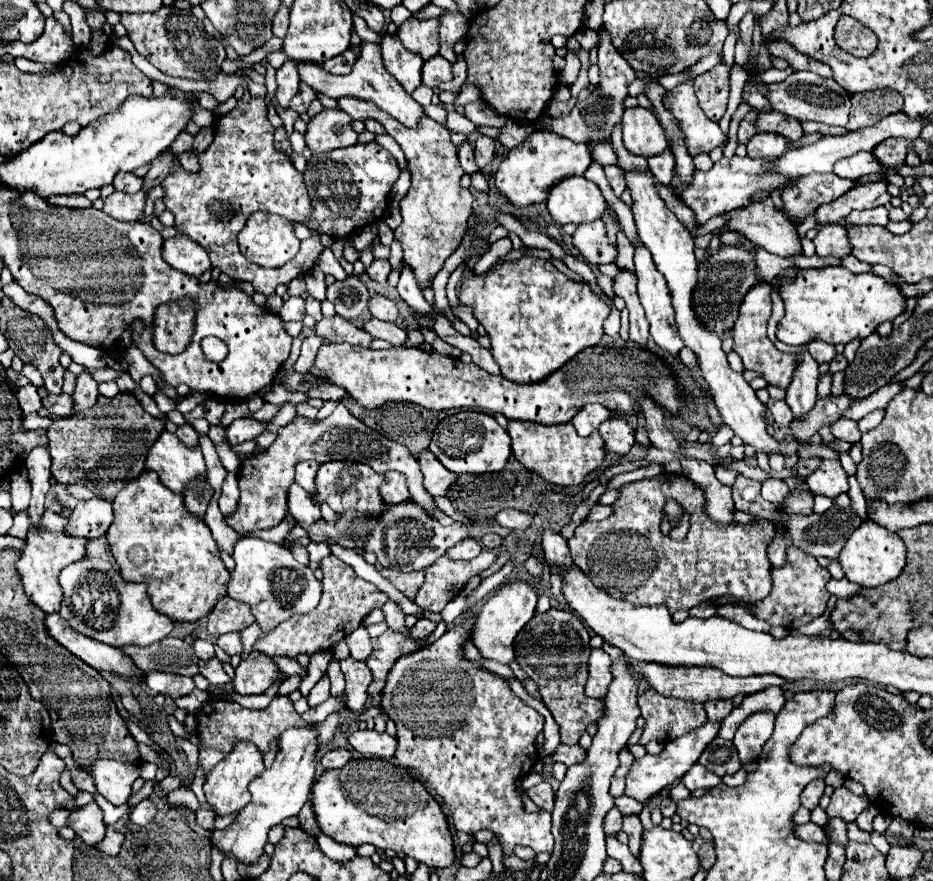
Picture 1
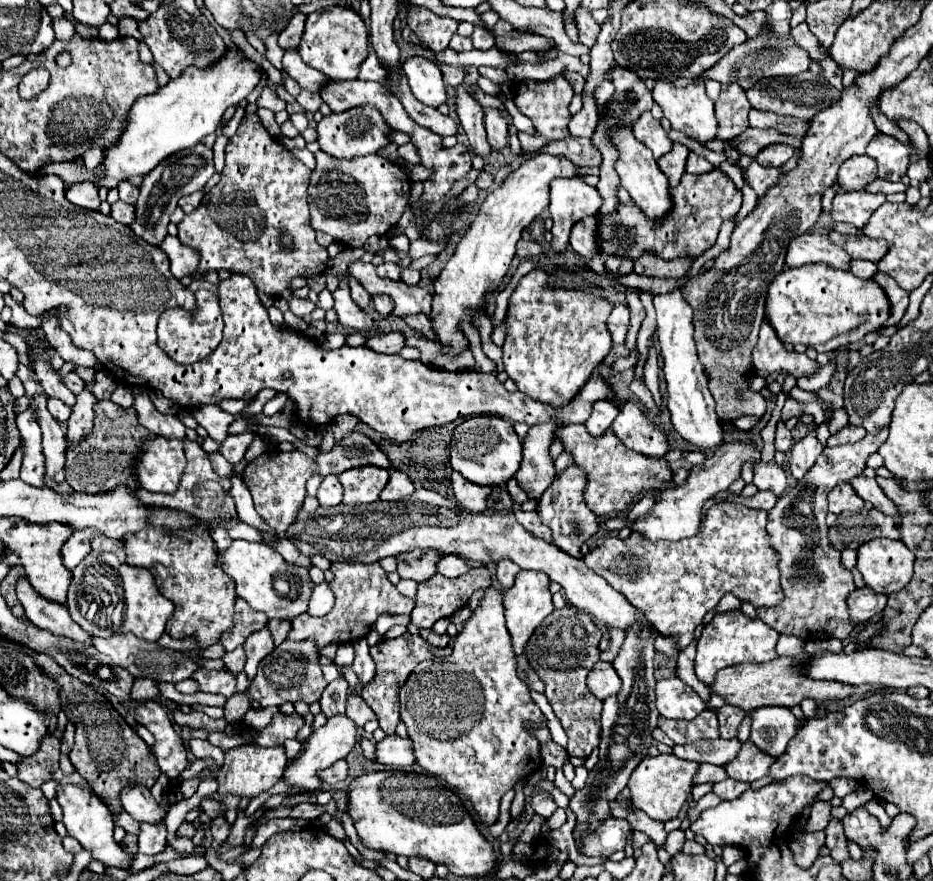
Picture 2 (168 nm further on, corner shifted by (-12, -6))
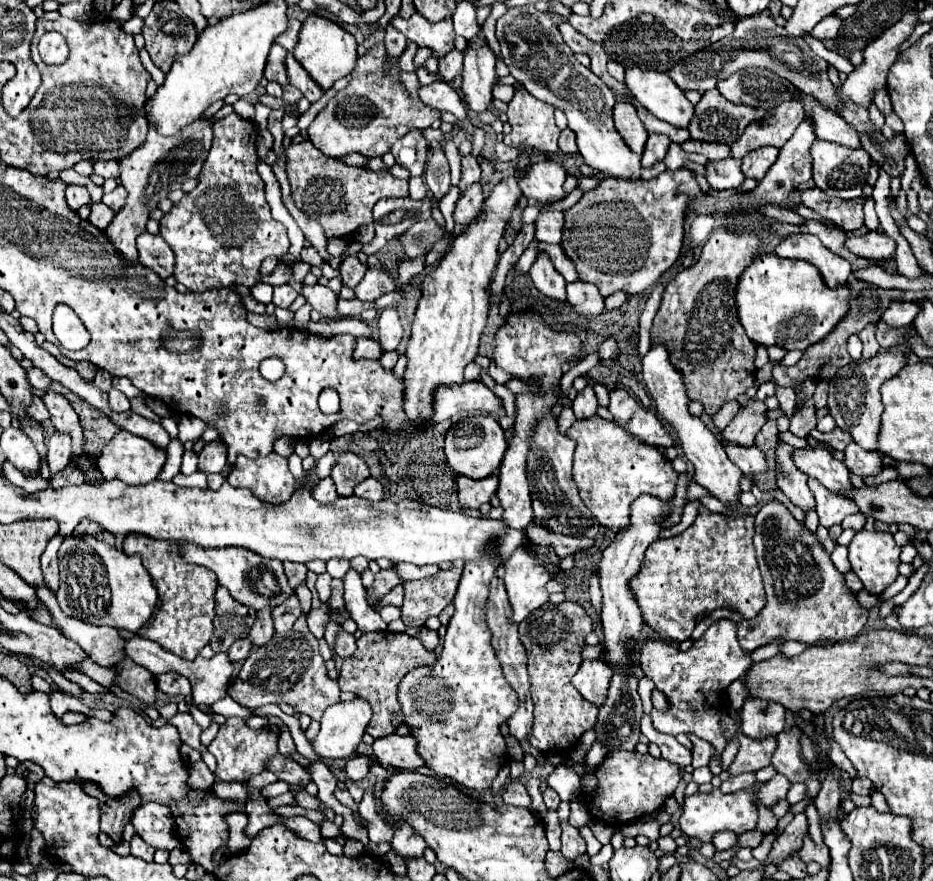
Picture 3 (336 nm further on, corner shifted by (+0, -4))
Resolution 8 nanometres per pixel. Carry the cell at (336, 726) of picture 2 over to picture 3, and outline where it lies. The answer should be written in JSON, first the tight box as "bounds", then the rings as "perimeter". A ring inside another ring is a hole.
{"bounds":[311,698,371,760],"perimeter":[[[355,698],[351,702],[337,702],[323,712],[321,730],[311,740],[313,750],[321,760],[351,758],[369,724],[371,708],[365,700]]]}

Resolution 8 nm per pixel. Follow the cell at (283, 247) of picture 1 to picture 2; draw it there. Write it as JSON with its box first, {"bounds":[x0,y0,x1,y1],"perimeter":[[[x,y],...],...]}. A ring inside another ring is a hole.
{"bounds":[309,152,409,248],"perimeter":[[[325,152],[315,154],[317,168],[311,172],[309,208],[311,226],[333,236],[347,248],[361,248],[369,236],[387,234],[409,204],[409,178],[383,156],[369,154],[351,160],[337,160]]]}

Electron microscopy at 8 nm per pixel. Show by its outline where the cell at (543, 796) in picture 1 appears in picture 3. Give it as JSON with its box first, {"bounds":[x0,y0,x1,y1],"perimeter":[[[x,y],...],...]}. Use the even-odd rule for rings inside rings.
{"bounds":[503,782,531,808],"perimeter":[[[509,782],[503,790],[503,802],[511,804],[511,806],[523,806],[523,808],[531,808],[531,798],[527,794],[527,788],[521,782]]]}

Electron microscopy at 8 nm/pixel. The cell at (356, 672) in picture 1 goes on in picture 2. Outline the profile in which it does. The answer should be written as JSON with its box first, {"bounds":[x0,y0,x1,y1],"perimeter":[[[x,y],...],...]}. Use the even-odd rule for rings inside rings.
{"bounds":[353,638,375,682],"perimeter":[[[359,638],[357,642],[353,642],[353,648],[355,648],[355,662],[353,662],[353,668],[359,676],[361,682],[369,682],[375,674],[375,662],[369,654],[369,644],[365,638]]]}

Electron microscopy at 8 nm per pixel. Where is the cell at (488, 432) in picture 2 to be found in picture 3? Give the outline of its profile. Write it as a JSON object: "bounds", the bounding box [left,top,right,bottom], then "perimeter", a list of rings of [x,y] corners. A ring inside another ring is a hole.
{"bounds":[445,414,507,480],"perimeter":[[[485,414],[469,416],[469,418],[453,424],[445,436],[445,456],[447,456],[449,466],[453,468],[455,474],[461,474],[461,476],[467,476],[473,480],[481,480],[485,476],[495,474],[503,462],[505,448],[507,448],[505,432],[501,430],[501,426],[495,418],[485,416]]]}

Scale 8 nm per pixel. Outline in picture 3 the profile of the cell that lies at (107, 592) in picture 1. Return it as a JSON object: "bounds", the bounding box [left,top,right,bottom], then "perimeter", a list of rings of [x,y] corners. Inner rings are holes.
{"bounds":[55,536,157,632],"perimeter":[[[91,536],[67,538],[59,552],[61,584],[55,594],[61,610],[77,620],[95,626],[113,626],[137,632],[151,618],[157,604],[157,590],[139,556],[127,556],[119,548],[103,544]]]}

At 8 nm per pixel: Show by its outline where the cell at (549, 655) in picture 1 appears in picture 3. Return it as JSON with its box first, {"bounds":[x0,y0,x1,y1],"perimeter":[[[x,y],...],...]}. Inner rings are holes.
{"bounds":[519,602,597,754],"perimeter":[[[563,602],[563,604],[543,604],[541,608],[537,608],[537,612],[531,612],[521,624],[519,624],[519,638],[527,650],[527,668],[529,668],[529,676],[531,676],[531,698],[535,704],[535,728],[533,734],[529,738],[531,746],[539,748],[541,752],[559,752],[565,754],[569,752],[579,738],[591,730],[597,722],[597,708],[593,708],[591,702],[583,700],[583,696],[575,690],[575,686],[571,684],[573,674],[577,672],[579,664],[581,664],[581,650],[585,646],[585,636],[593,630],[591,618],[587,616],[587,612],[573,602]]]}

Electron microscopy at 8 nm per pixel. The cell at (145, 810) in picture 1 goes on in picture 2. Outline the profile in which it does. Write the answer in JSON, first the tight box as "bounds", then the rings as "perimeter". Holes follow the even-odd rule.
{"bounds":[139,824,167,854],"perimeter":[[[141,824],[139,832],[139,852],[143,854],[159,854],[167,848],[167,830],[165,824],[153,826],[153,824]]]}

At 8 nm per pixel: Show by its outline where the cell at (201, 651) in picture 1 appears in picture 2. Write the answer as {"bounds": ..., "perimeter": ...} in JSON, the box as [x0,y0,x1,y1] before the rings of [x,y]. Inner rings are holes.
{"bounds":[223,646,245,674],"perimeter":[[[239,646],[239,648],[233,650],[233,652],[227,652],[227,654],[223,656],[223,662],[225,662],[225,668],[227,668],[231,674],[243,672],[243,666],[245,666],[245,650],[243,650],[243,646]]]}

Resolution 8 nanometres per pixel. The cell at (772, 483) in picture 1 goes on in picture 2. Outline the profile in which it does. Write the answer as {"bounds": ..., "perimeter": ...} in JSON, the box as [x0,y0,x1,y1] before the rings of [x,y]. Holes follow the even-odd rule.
{"bounds":[753,460,787,496],"perimeter":[[[757,460],[757,462],[753,462],[753,472],[755,472],[753,484],[759,490],[771,490],[777,496],[785,492],[785,488],[787,488],[787,476],[785,476],[783,468],[775,460],[769,460],[769,462]]]}

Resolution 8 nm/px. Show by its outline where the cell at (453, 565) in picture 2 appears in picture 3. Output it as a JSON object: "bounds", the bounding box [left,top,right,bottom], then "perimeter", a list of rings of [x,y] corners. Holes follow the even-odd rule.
{"bounds":[397,564,441,580],"perimeter":[[[397,564],[397,570],[401,572],[401,578],[407,580],[419,580],[419,578],[429,578],[435,576],[441,568],[439,566],[417,566],[417,564]]]}

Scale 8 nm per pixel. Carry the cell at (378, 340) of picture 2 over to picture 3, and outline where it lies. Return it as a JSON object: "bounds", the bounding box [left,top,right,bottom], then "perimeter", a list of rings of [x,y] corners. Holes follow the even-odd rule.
{"bounds":[379,308,403,352],"perimeter":[[[385,308],[381,312],[381,326],[379,326],[379,344],[383,352],[397,350],[403,336],[403,328],[395,308]]]}

